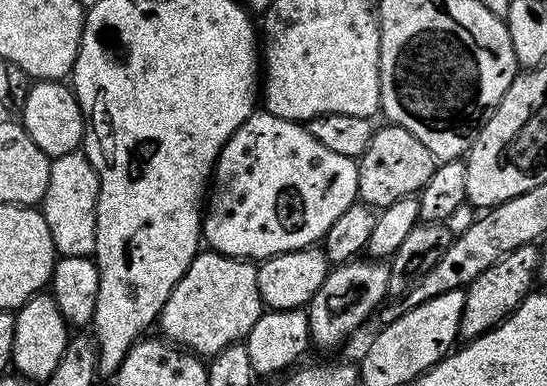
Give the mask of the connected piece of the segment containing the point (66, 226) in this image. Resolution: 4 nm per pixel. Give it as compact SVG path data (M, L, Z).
M84 151L63 154L50 163L47 194L39 205L39 211L45 215L58 257L94 255L98 198L99 178Z

